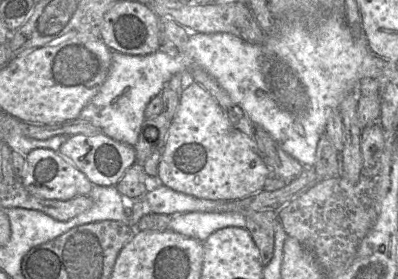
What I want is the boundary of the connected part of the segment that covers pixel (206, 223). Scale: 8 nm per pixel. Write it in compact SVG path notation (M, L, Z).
M187 212L172 216L167 229L194 238L200 242L205 241L215 231L225 227L246 228L246 217L240 213L202 213Z

